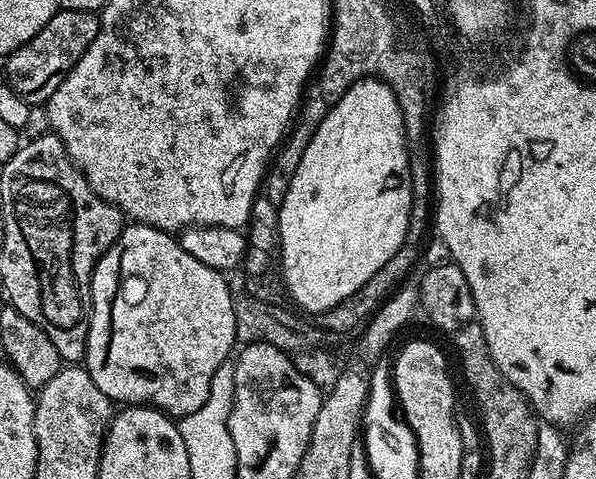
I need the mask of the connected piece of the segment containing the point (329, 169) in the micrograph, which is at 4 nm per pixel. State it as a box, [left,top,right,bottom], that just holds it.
[277,78,412,314]

